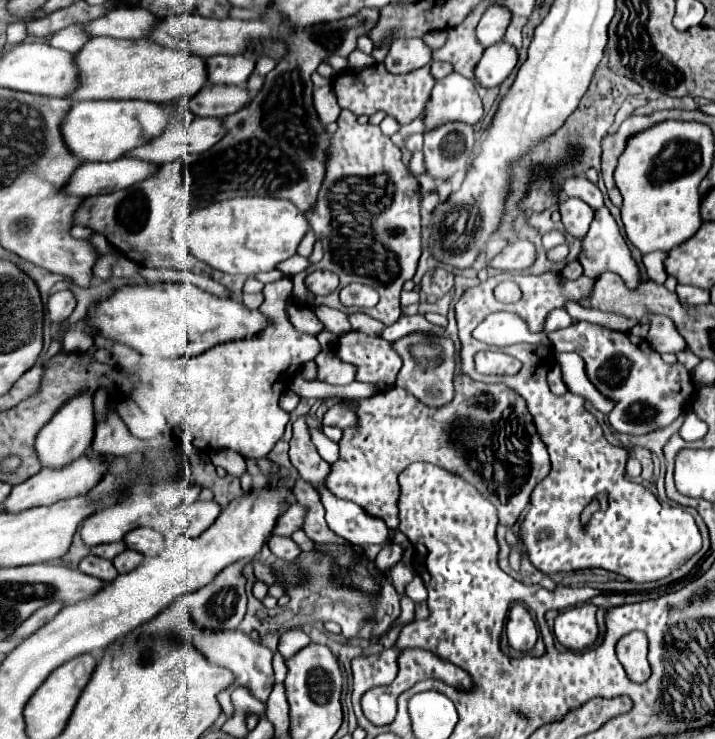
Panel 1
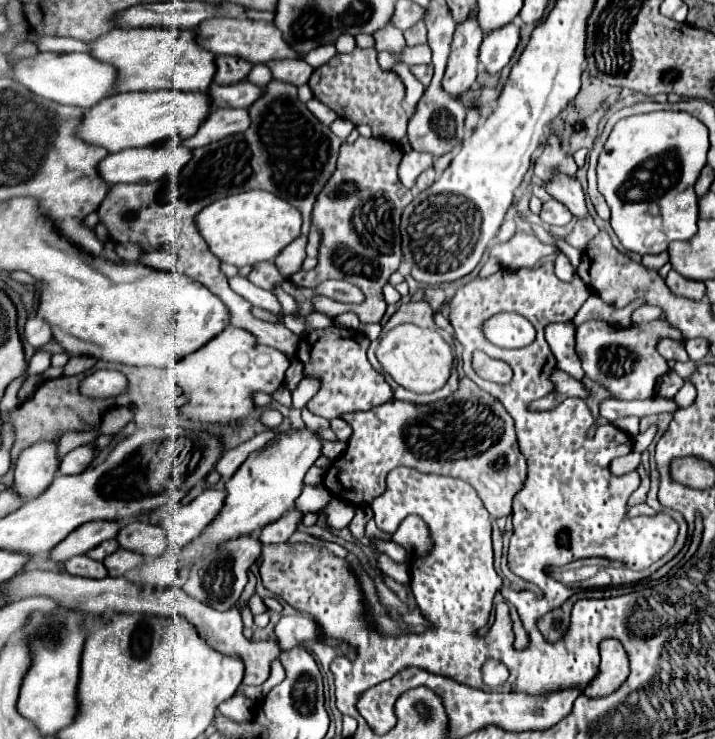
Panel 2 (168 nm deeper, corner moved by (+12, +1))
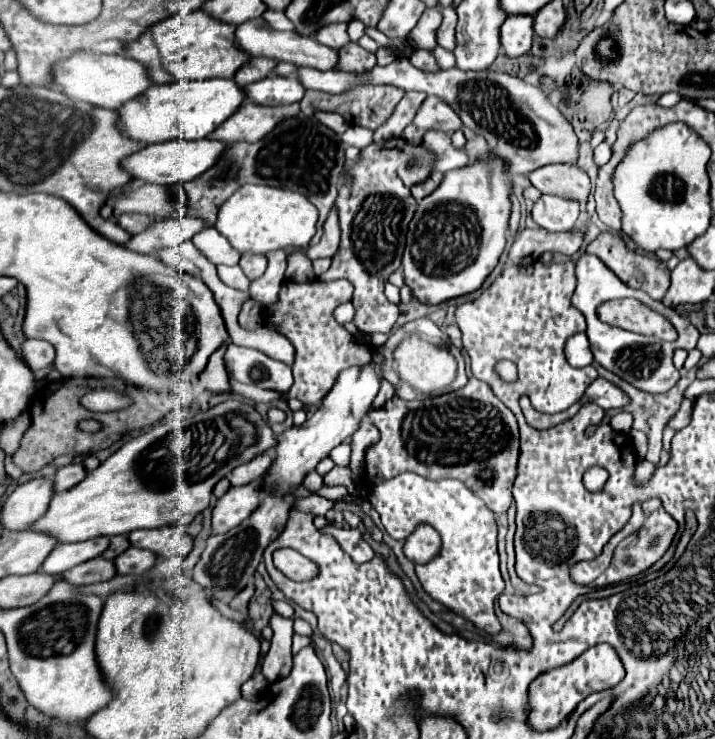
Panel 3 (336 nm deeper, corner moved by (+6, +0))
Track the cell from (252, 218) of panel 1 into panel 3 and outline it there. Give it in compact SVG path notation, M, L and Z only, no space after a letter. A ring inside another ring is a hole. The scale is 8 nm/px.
M244 184L220 206L216 230L226 236L232 248L240 254L268 254L272 250L308 246L316 232L316 220L318 210L302 194L282 188Z

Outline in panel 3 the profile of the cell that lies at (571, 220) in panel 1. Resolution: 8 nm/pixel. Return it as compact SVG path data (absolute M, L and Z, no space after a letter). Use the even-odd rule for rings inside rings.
M542 196L532 208L532 218L548 232L568 232L578 220L578 204L556 196Z

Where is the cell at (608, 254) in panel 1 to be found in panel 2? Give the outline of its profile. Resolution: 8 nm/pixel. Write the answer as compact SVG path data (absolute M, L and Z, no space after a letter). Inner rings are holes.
M556 173L546 183L546 191L556 201L564 203L574 213L574 217L582 219L582 217L588 215L586 201L584 201L584 191L582 191L582 185L580 185L578 177L570 177L570 175L564 175L564 173Z

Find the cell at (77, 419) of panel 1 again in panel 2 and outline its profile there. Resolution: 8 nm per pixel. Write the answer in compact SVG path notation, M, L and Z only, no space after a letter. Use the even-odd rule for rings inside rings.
M42 441L40 445L32 445L20 455L14 469L14 493L24 501L30 501L44 493L48 485L54 481L58 473L58 455L56 441Z

